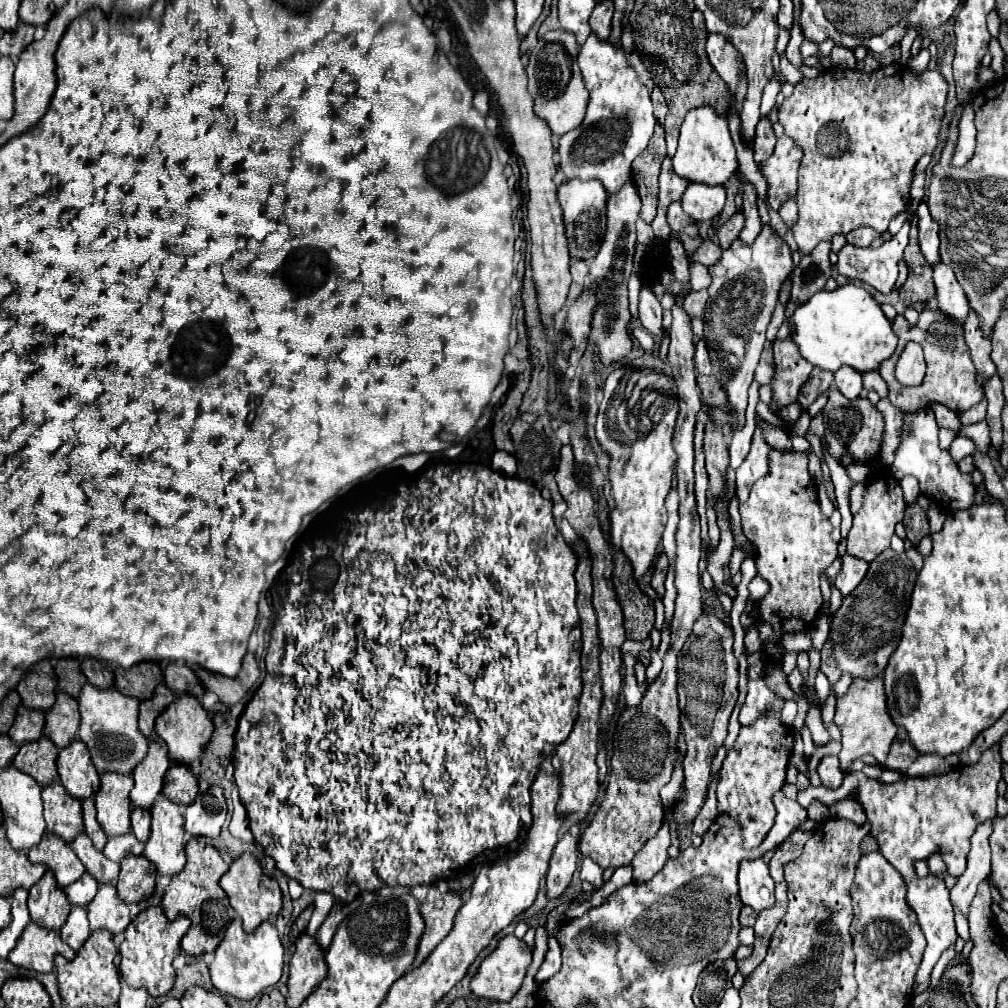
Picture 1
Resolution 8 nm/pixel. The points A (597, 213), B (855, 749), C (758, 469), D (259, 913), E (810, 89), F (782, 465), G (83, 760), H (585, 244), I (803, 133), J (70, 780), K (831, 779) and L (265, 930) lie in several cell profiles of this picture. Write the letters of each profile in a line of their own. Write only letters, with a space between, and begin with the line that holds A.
A H
B
C
D
E I
F
G J
K
L

